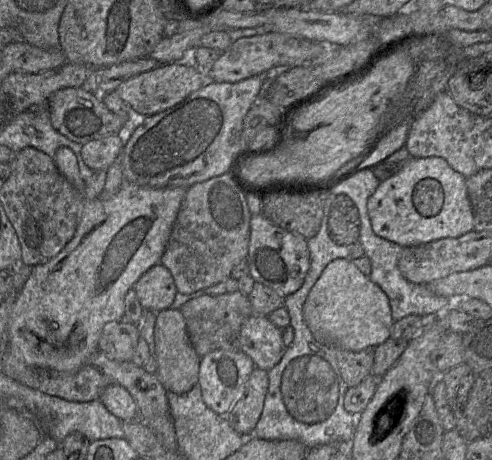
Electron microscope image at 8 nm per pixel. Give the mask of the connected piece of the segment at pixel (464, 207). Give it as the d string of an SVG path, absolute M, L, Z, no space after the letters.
M441 157L409 158L396 174L379 183L375 192L368 198L367 210L373 232L402 248L444 238L457 238L474 230L466 178L454 171Z

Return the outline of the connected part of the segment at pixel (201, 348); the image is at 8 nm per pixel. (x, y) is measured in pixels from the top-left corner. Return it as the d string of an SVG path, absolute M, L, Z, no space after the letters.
M239 290L222 295L204 295L182 305L189 339L197 355L202 358L216 349L240 351L240 331L243 323L252 315L247 296Z

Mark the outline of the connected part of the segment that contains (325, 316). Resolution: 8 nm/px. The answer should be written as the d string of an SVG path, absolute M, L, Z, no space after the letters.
M335 259L323 270L303 305L303 317L313 337L330 348L374 349L390 338L393 325L389 299L350 259Z

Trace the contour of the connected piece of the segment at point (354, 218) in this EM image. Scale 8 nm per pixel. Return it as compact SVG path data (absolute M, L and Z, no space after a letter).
M337 195L331 203L328 216L328 233L340 246L349 246L359 240L360 216L354 202L347 195Z

